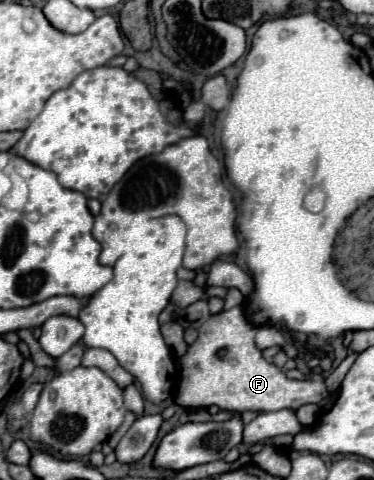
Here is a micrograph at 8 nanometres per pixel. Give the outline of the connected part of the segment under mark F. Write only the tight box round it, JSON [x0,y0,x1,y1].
[174,306,328,410]

